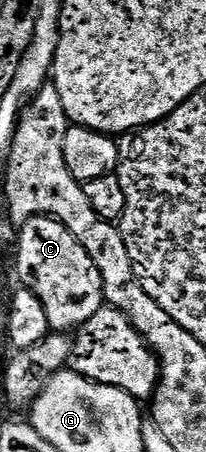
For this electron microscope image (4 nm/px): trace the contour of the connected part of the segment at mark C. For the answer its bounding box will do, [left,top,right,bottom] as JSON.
[18,216,104,328]

